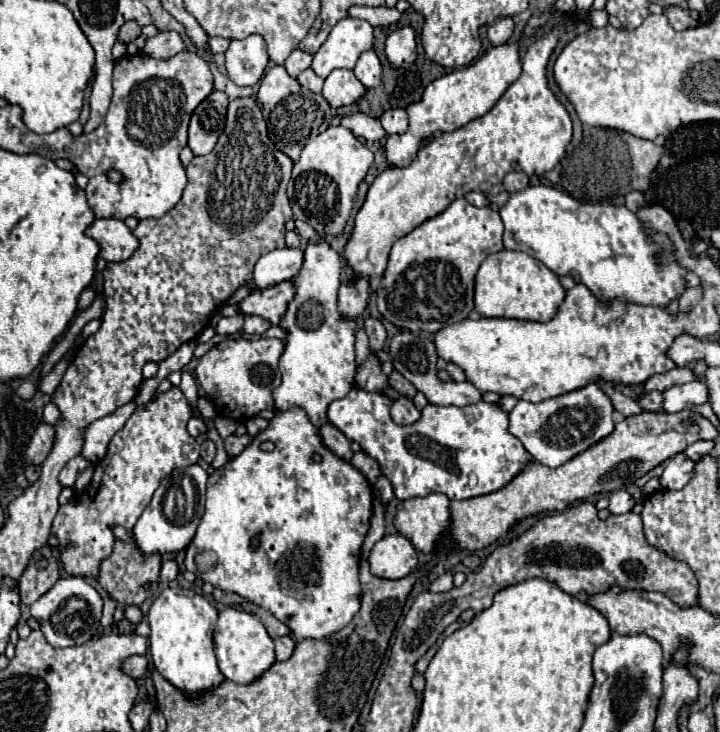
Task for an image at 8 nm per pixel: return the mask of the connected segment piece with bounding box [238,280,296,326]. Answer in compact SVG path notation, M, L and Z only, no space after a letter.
M286 280L264 290L254 290L250 296L238 302L238 310L242 316L260 316L272 326L278 326L294 296L294 280Z

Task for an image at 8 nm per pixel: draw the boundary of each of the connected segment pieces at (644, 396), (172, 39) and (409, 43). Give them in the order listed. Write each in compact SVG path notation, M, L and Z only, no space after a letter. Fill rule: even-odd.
M650 390L650 392L638 392L636 396L638 404L648 410L648 412L660 412L660 392L658 390Z
M158 32L144 46L144 54L156 60L166 60L184 50L184 42L178 32Z
M410 26L392 32L386 40L386 56L392 66L402 68L416 60L416 36Z

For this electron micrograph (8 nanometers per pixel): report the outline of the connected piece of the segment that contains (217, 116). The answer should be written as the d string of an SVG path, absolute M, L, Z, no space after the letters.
M212 92L200 106L194 110L190 128L188 128L188 146L194 156L206 156L216 146L222 126L226 122L228 96L224 92Z

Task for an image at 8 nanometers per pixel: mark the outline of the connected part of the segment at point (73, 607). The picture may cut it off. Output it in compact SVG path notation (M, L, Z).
M76 576L60 578L46 594L42 594L32 606L32 616L38 620L40 630L44 632L48 644L56 648L80 646L94 638L100 630L102 618L102 596L84 580Z

